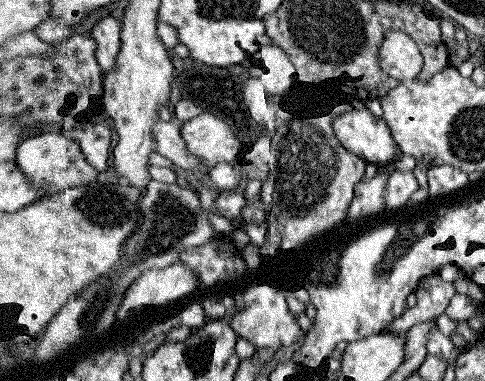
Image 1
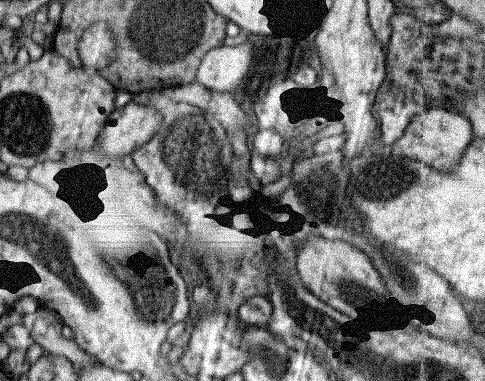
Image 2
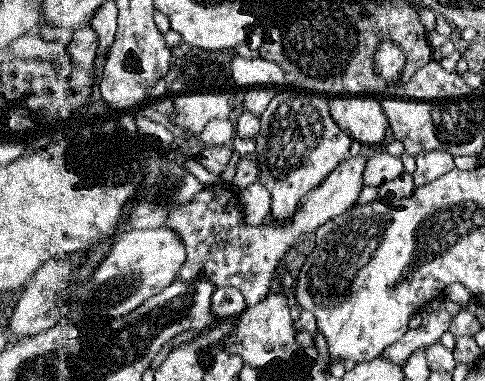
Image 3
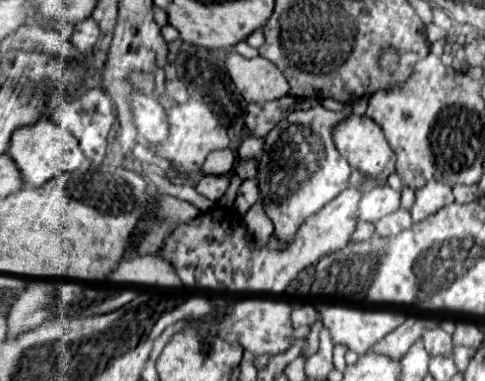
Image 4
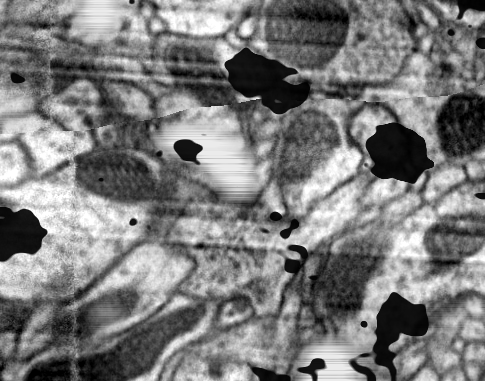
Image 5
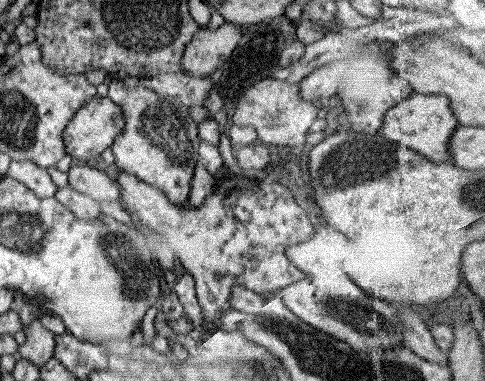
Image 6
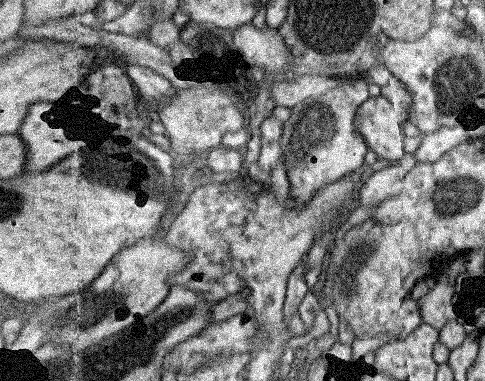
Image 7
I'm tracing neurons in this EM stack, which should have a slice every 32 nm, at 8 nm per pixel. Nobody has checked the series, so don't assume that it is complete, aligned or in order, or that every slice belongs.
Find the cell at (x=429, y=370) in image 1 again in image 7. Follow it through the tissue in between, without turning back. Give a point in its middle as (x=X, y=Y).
(x=454, y=334)

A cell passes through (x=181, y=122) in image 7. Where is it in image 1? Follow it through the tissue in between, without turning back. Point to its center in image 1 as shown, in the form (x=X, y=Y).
(x=208, y=137)

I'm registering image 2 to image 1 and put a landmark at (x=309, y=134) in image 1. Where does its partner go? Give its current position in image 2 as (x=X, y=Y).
(x=187, y=126)

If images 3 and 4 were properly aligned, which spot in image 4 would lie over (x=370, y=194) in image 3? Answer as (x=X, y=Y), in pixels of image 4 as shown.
(x=369, y=226)

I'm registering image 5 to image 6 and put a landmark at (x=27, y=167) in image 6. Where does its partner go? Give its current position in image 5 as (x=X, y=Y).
(x=448, y=174)

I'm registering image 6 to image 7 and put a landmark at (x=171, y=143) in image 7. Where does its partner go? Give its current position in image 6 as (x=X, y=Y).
(x=306, y=139)

